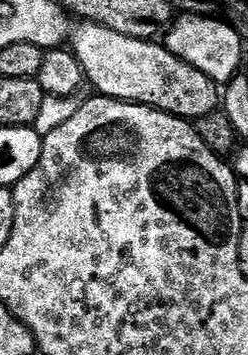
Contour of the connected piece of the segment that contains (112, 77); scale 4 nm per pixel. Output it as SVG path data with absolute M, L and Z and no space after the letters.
M80 22L74 28L69 47L75 52L86 82L92 83L99 90L96 92L104 99L120 99L126 103L140 103L146 107L156 107L159 111L188 121L197 121L201 117L220 110L221 91L217 84L192 63L186 63L172 51L167 50L162 42L125 37L121 33L113 33L96 23Z

